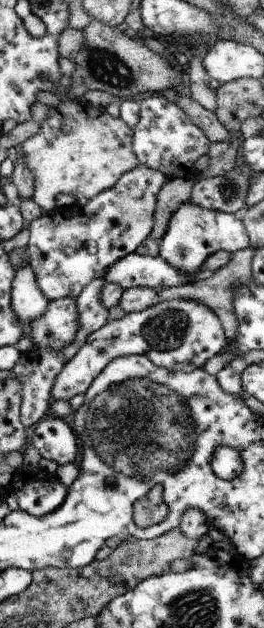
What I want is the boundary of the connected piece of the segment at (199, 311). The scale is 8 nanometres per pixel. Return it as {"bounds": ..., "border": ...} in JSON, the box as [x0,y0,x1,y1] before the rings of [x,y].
{"bounds":[52,299,230,401],"border":[[[172,299],[170,301],[160,301],[154,306],[145,308],[141,311],[126,313],[118,320],[112,320],[98,328],[88,336],[86,344],[68,360],[62,372],[56,376],[54,386],[52,386],[53,401],[70,400],[78,394],[85,393],[94,378],[106,368],[106,365],[120,356],[146,355],[156,366],[185,373],[192,372],[195,368],[202,369],[204,364],[214,358],[216,354],[229,348],[230,340],[225,335],[225,330],[214,310],[210,306],[204,306],[202,302],[190,299]]]}

